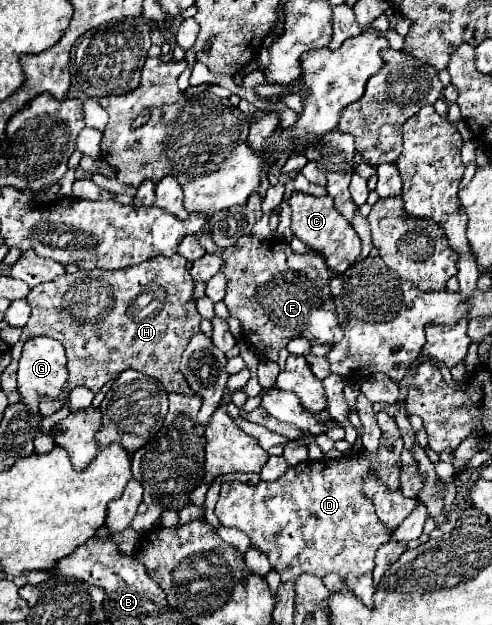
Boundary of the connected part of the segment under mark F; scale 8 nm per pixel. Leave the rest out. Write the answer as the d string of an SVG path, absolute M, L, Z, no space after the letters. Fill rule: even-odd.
M199 234L198 242L209 254L221 256L221 272L229 280L225 294L229 314L241 322L241 338L253 344L263 360L277 362L279 350L297 336L313 344L333 342L333 328L337 326L335 302L329 290L333 272L321 254L295 254L285 240L277 238L261 242L255 236L241 236L235 246L219 248L209 234Z

